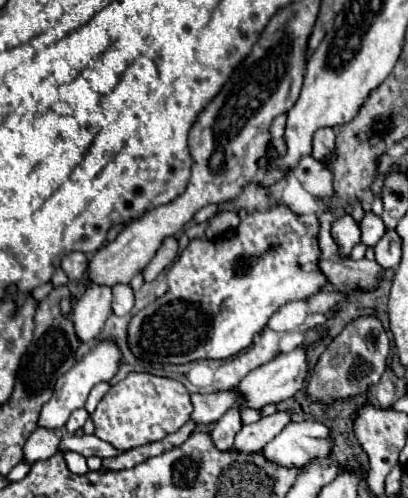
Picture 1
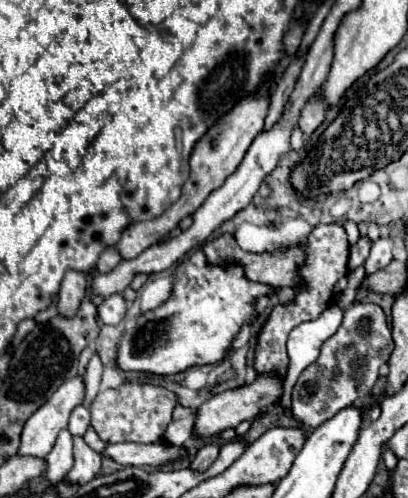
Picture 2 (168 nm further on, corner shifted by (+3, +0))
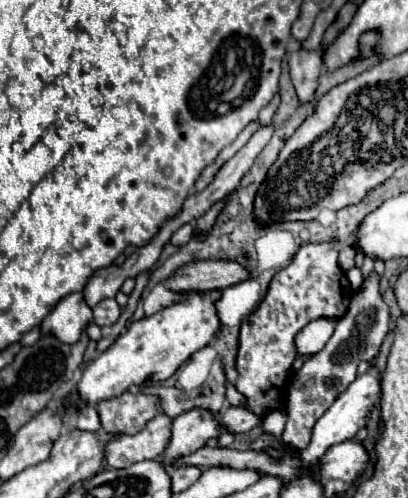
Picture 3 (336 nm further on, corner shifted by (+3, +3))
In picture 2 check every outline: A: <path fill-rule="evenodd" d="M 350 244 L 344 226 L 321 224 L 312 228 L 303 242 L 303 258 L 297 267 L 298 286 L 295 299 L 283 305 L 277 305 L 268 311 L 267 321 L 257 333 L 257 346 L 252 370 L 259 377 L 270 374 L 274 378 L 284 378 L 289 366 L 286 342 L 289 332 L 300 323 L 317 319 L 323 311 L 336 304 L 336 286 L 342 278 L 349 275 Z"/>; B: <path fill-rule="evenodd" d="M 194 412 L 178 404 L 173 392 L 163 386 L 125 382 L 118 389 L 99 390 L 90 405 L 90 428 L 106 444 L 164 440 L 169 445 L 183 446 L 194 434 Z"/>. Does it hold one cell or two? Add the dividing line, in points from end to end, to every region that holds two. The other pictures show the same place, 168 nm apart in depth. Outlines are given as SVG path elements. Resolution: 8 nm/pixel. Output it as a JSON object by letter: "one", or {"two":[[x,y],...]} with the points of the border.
{"A":"one","B":{"two":[[177,403],[172,408],[169,421],[165,425],[161,436],[162,439]]}}

